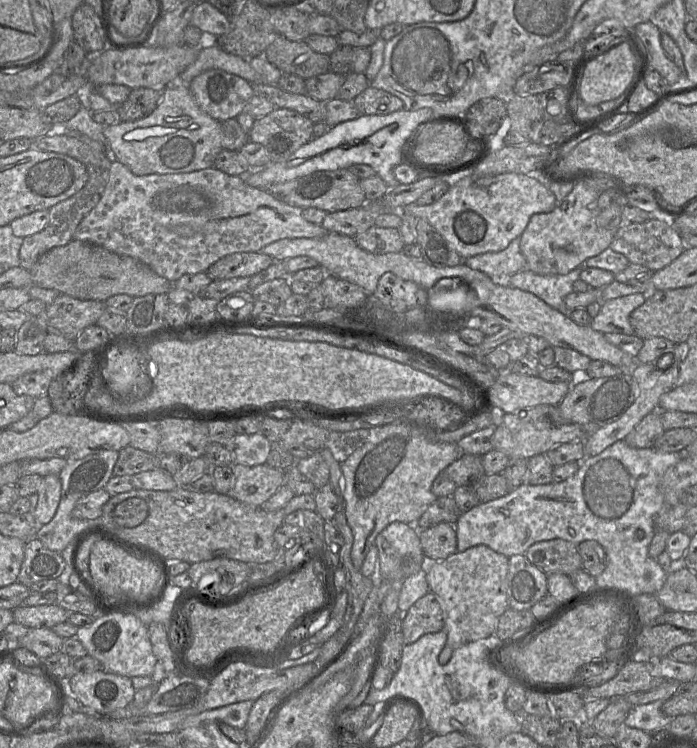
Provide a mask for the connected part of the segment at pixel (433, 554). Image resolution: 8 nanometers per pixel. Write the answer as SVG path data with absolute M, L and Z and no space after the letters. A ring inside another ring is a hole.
M442 522L419 530L423 554L429 563L444 560L457 552L457 537L454 524Z

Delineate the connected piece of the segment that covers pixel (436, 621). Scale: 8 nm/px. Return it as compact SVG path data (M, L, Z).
M431 591L419 598L401 614L404 644L410 644L428 633L441 631L445 626L445 608L441 599Z

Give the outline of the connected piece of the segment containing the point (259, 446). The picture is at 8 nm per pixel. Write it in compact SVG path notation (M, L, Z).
M261 433L236 434L224 446L231 452L235 464L245 466L265 464L272 450L272 443Z

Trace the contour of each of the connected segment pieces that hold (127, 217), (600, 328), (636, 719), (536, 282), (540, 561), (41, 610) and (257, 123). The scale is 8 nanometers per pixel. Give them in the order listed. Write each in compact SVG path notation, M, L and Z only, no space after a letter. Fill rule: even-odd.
M113 159L102 197L81 220L73 239L137 259L174 283L185 274L207 272L215 262L233 253L259 252L281 239L320 238L327 233L321 225L307 221L302 216L302 208L284 203L266 189L251 187L242 176L230 176L215 167L190 173L136 176ZM179 224L191 226L195 235L181 237L175 234L171 227Z
M642 293L608 300L602 304L599 313L592 319L590 327L603 335L606 333L632 335L634 330L629 322L629 316L645 300L646 295Z
M655 701L633 706L624 724L645 732L667 730L673 718L662 712L664 701Z
M520 237L513 239L507 248L502 251L487 252L469 257L464 260L464 264L473 270L485 273L495 283L530 292L553 309L569 318L571 317L572 311L566 307L564 298L573 292L573 283L579 279L581 266L564 275L536 274L527 269L526 260L520 250Z
M563 539L536 542L526 550L525 556L546 574L560 572L570 575L583 568L577 545Z
M57 604L39 605L39 606L21 605L13 610L13 617L14 617L14 622L19 623L23 626L26 626L29 629L40 628L40 627L46 627L46 628L52 629L57 624L67 621L71 613L76 613L76 612L70 612L70 611L60 607Z
M276 108L266 116L255 119L249 132L249 141L263 145L269 154L269 162L281 162L312 139L314 123L298 112L287 108Z

